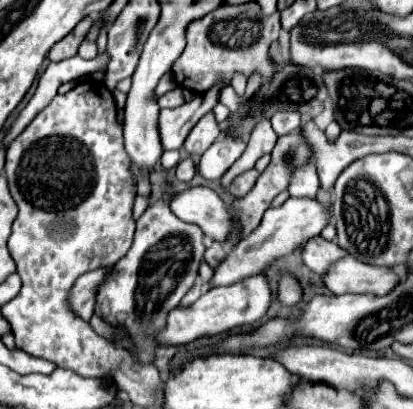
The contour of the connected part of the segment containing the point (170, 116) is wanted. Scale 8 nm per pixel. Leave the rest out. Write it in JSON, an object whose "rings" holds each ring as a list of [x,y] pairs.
{"rings":[[[222,81],[216,83],[212,89],[208,89],[204,95],[198,93],[192,101],[174,107],[174,109],[162,109],[160,111],[160,139],[164,149],[180,149],[192,127],[206,115],[208,111],[214,109],[220,97],[220,89],[226,87]]]}

